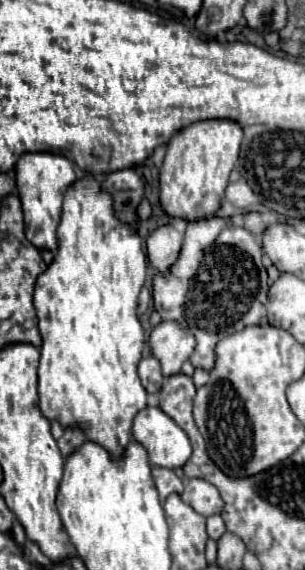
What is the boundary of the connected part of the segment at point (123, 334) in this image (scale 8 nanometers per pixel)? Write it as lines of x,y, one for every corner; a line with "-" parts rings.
91,175
79,179
65,193
57,237
59,249
55,261
39,275
33,297
43,337
39,361
39,407
49,421
59,421
63,429
77,425
87,441
101,445
115,459
121,459
131,443
133,417
147,407
147,391
137,375
137,365
145,345
145,333
137,317
137,299
147,271
141,237
115,219
109,193
101,191

